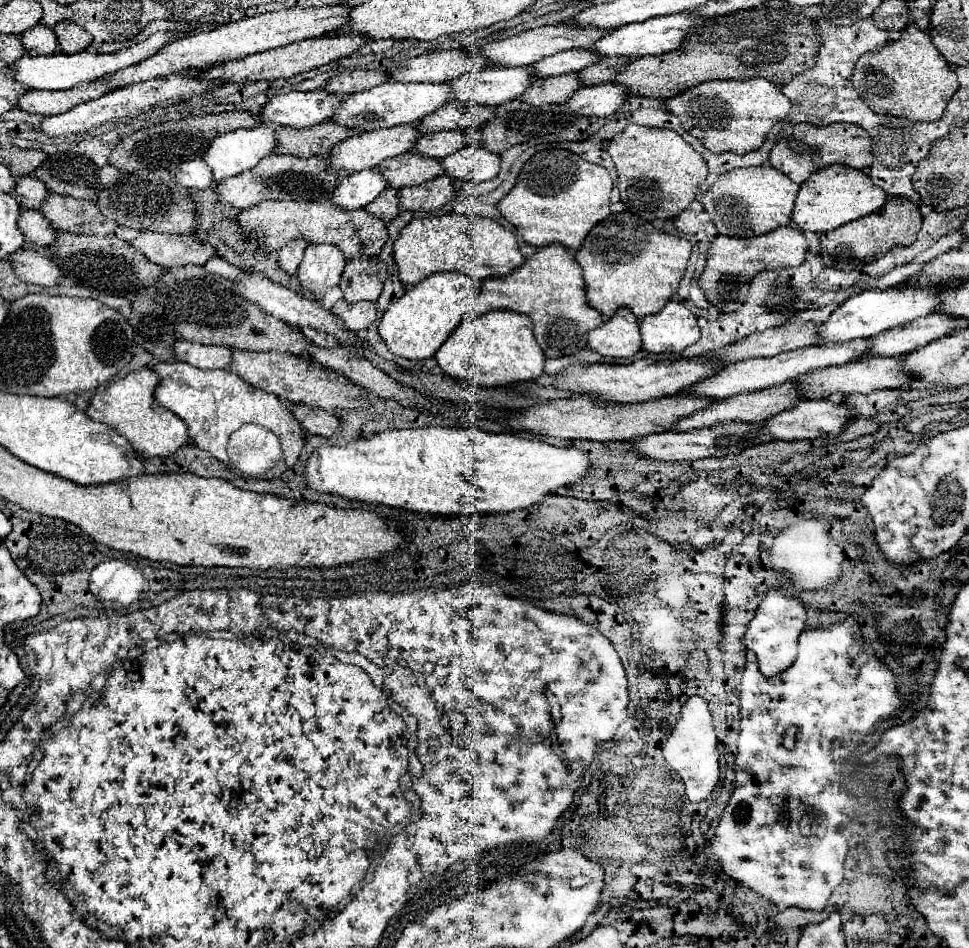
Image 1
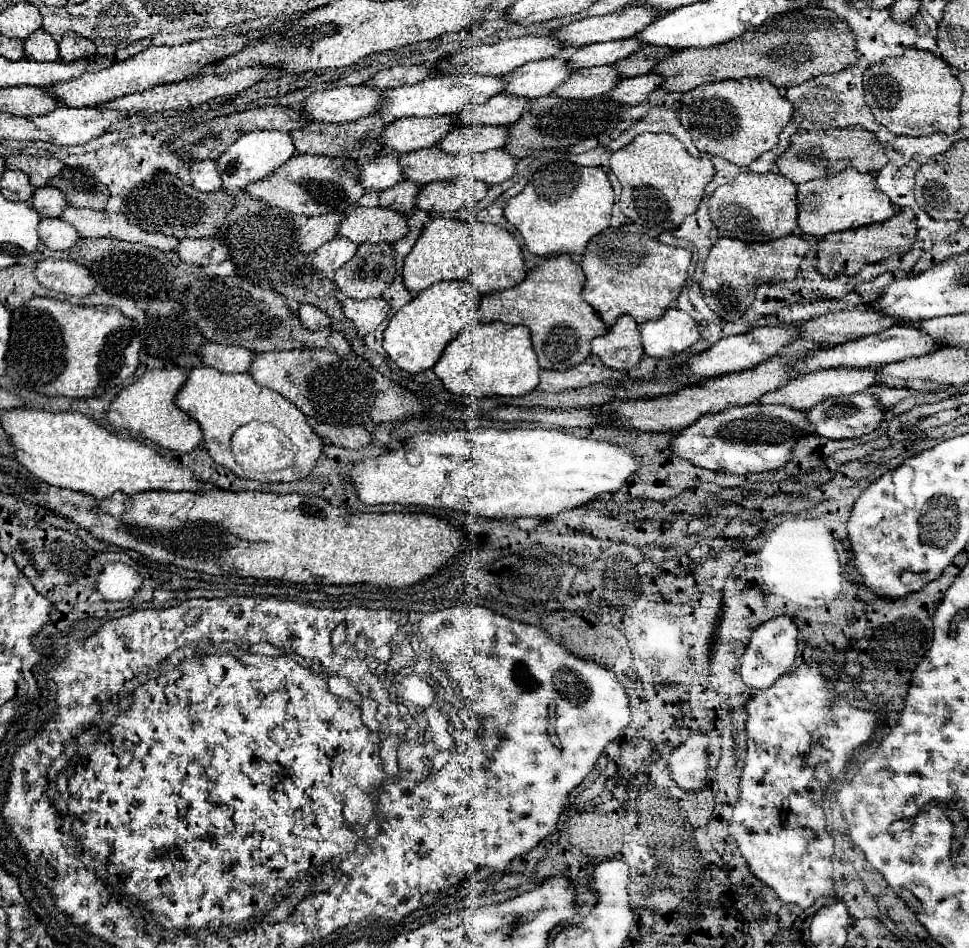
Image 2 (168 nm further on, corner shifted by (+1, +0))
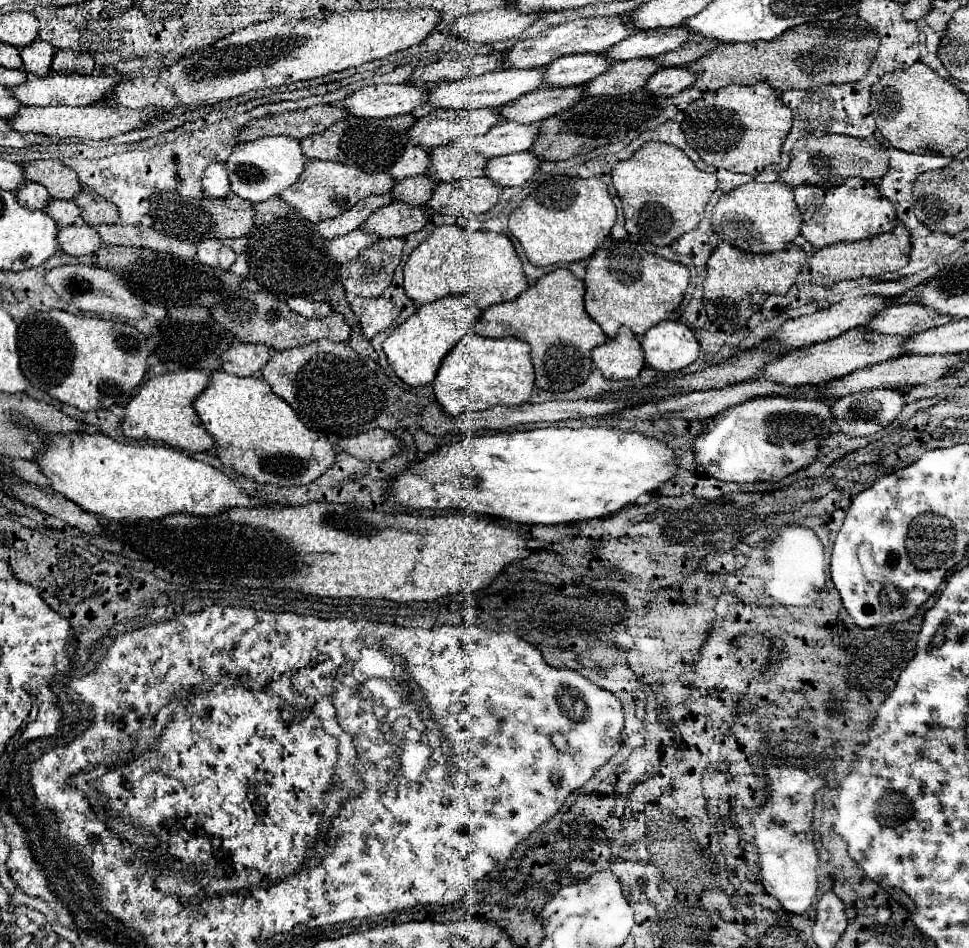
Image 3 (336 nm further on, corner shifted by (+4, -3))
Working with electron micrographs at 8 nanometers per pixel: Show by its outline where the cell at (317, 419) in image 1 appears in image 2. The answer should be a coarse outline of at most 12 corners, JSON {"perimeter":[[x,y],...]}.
{"perimeter":[[316,423],[324,443],[358,449],[370,443],[360,425]]}

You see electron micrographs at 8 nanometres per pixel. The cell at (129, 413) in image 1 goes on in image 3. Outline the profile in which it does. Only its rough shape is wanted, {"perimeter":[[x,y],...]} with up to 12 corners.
{"perimeter":[[193,368],[141,384],[123,432],[189,452],[215,440],[193,408],[209,374]]}

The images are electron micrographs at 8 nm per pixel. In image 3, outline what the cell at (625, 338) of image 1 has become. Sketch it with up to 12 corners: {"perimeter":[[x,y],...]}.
{"perimeter":[[629,328],[593,348],[593,364],[609,380],[637,378],[643,348]]}

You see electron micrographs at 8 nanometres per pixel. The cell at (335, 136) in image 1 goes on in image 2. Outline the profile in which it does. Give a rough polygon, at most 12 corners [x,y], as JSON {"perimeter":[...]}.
{"perimeter":[[380,115],[290,131],[298,153],[360,159],[382,151]]}

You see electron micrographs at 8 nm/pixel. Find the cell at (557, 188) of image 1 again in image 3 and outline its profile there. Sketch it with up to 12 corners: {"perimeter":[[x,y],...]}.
{"perimeter":[[553,176],[509,216],[533,266],[591,258],[617,212],[599,178]]}

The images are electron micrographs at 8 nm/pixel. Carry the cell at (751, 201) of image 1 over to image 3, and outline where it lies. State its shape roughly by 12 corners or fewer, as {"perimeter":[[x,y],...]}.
{"perimeter":[[743,184],[721,196],[713,228],[753,254],[801,232],[793,188]]}

